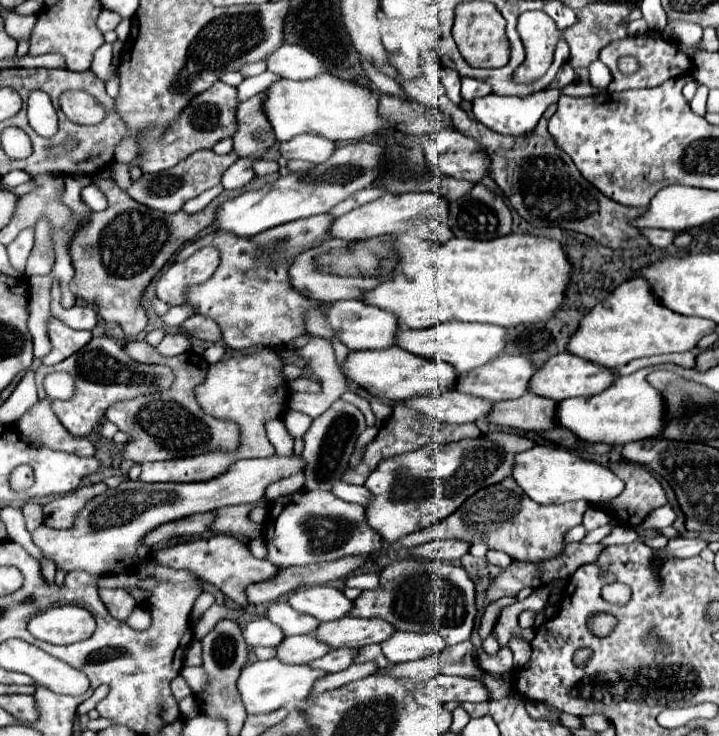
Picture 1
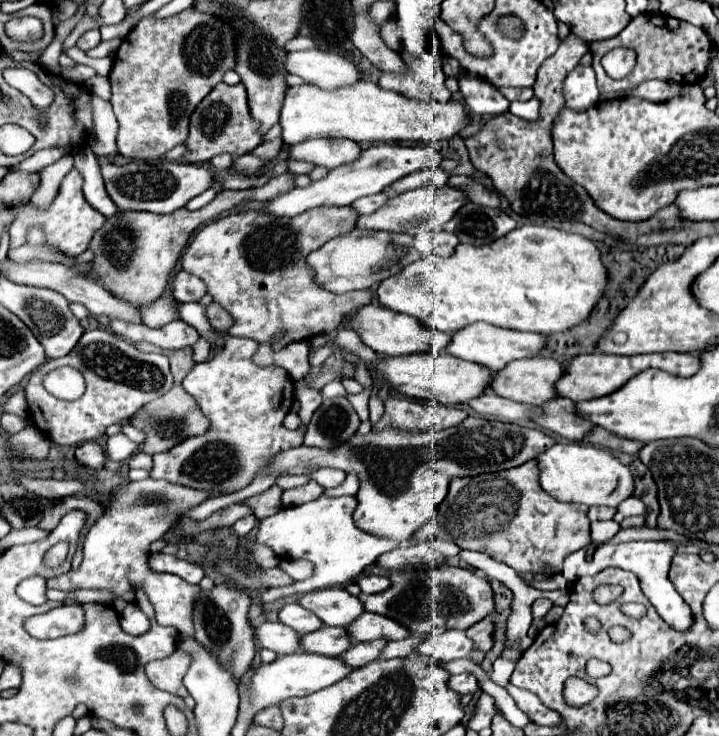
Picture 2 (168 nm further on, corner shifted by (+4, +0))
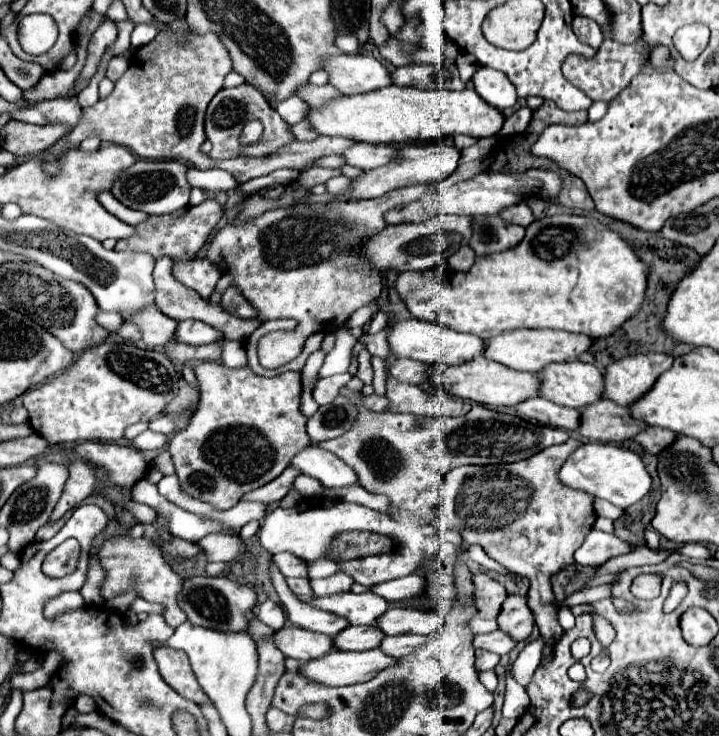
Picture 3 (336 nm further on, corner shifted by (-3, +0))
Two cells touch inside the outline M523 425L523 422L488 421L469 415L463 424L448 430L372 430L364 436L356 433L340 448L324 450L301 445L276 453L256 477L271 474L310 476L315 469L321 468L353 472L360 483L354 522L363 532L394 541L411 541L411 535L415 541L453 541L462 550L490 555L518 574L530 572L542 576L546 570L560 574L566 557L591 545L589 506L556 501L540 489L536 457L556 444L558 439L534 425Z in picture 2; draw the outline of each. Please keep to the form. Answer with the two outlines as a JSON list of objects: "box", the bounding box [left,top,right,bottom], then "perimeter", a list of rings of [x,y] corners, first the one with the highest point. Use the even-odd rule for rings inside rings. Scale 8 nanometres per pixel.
[{"box":[256,415,558,541],"perimeter":[[[469,415],[463,424],[448,430],[372,430],[364,436],[356,433],[340,448],[324,450],[301,445],[276,453],[256,477],[271,474],[310,476],[315,469],[321,468],[356,473],[360,485],[356,494],[355,526],[388,540],[411,541],[411,535],[435,516],[437,508],[447,497],[451,480],[514,469],[536,460],[540,453],[558,441],[555,435],[534,425],[523,425],[523,422],[488,421]]]},{"box":[413,460,591,576],"perimeter":[[[531,460],[514,469],[451,480],[447,497],[437,508],[435,516],[414,533],[413,539],[415,541],[429,541],[429,539],[453,541],[462,550],[490,555],[496,561],[512,567],[518,574],[530,572],[536,576],[542,576],[546,570],[560,574],[566,557],[582,547],[591,545],[589,506],[556,501],[540,489],[538,476],[536,460]]]}]

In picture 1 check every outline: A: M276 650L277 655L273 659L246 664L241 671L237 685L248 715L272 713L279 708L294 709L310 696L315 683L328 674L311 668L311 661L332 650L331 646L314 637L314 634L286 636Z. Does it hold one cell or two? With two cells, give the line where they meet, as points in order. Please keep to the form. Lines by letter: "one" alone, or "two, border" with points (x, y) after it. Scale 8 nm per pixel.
A: two, border (275, 656), (288, 663), (309, 664)

